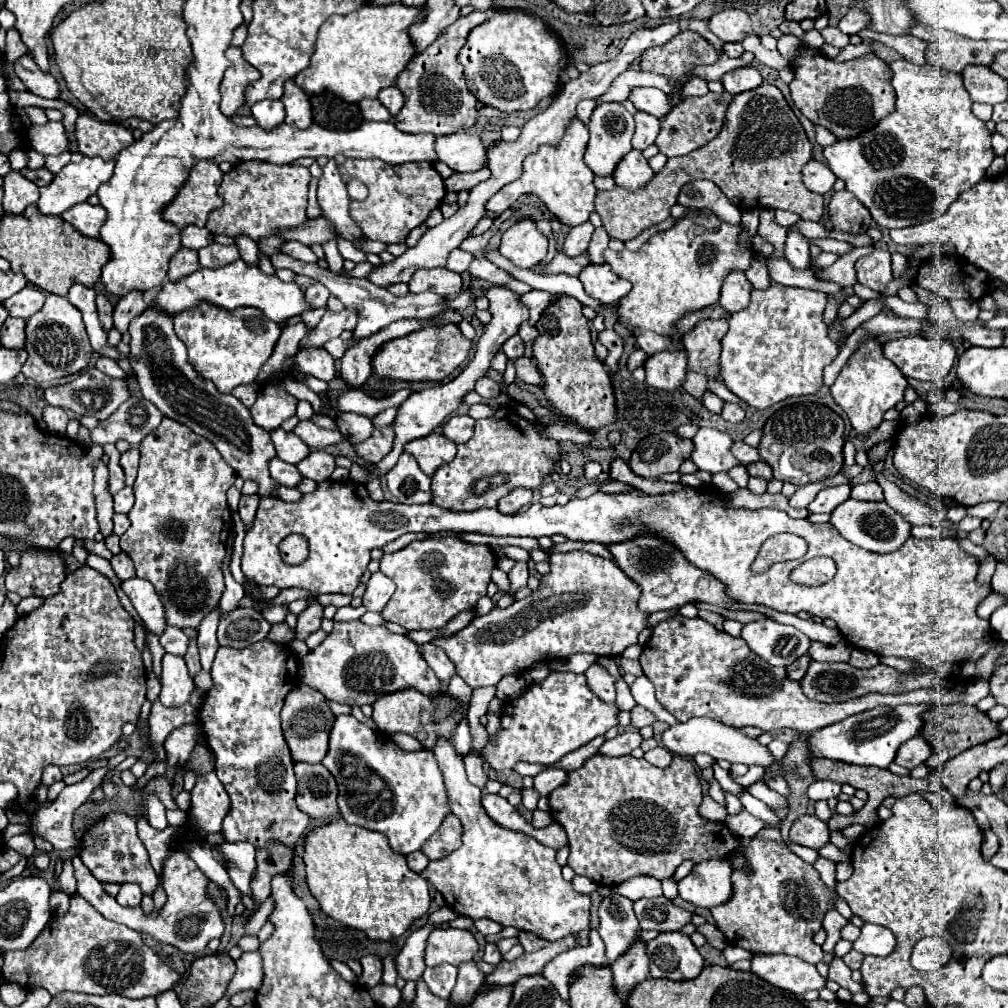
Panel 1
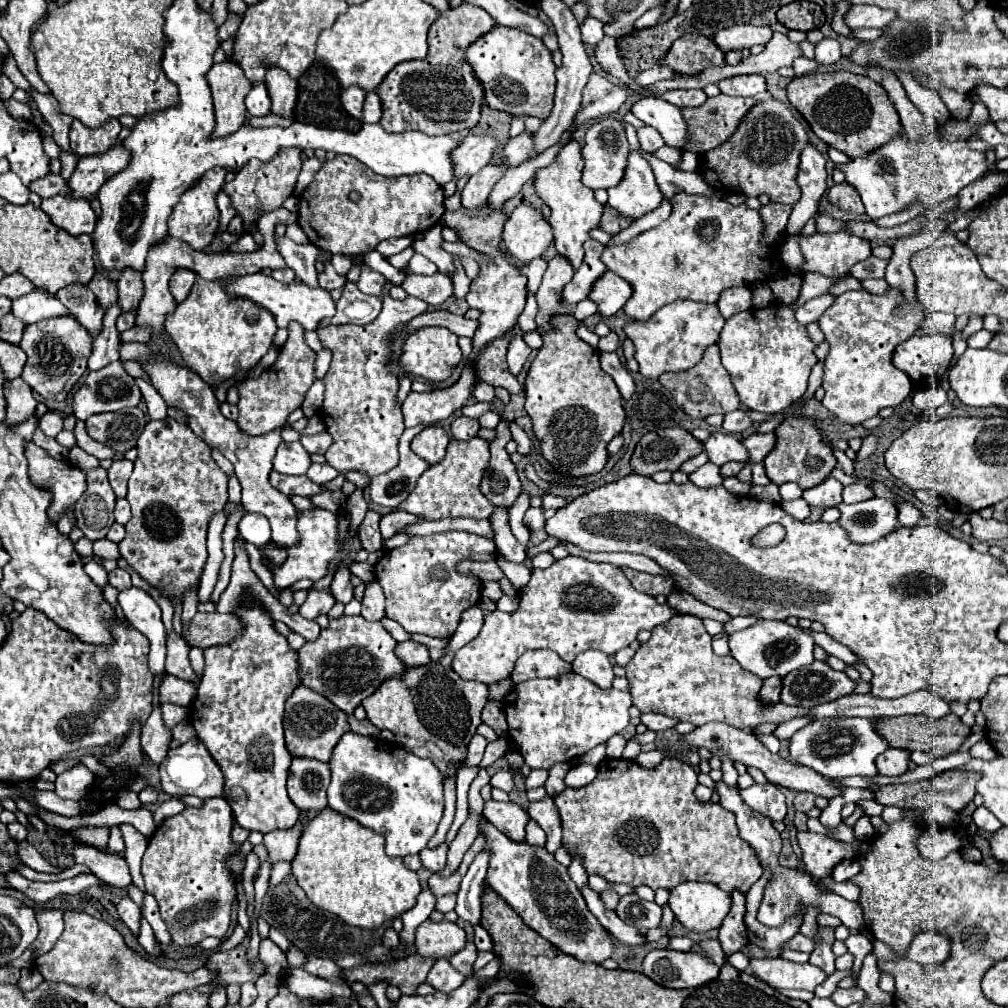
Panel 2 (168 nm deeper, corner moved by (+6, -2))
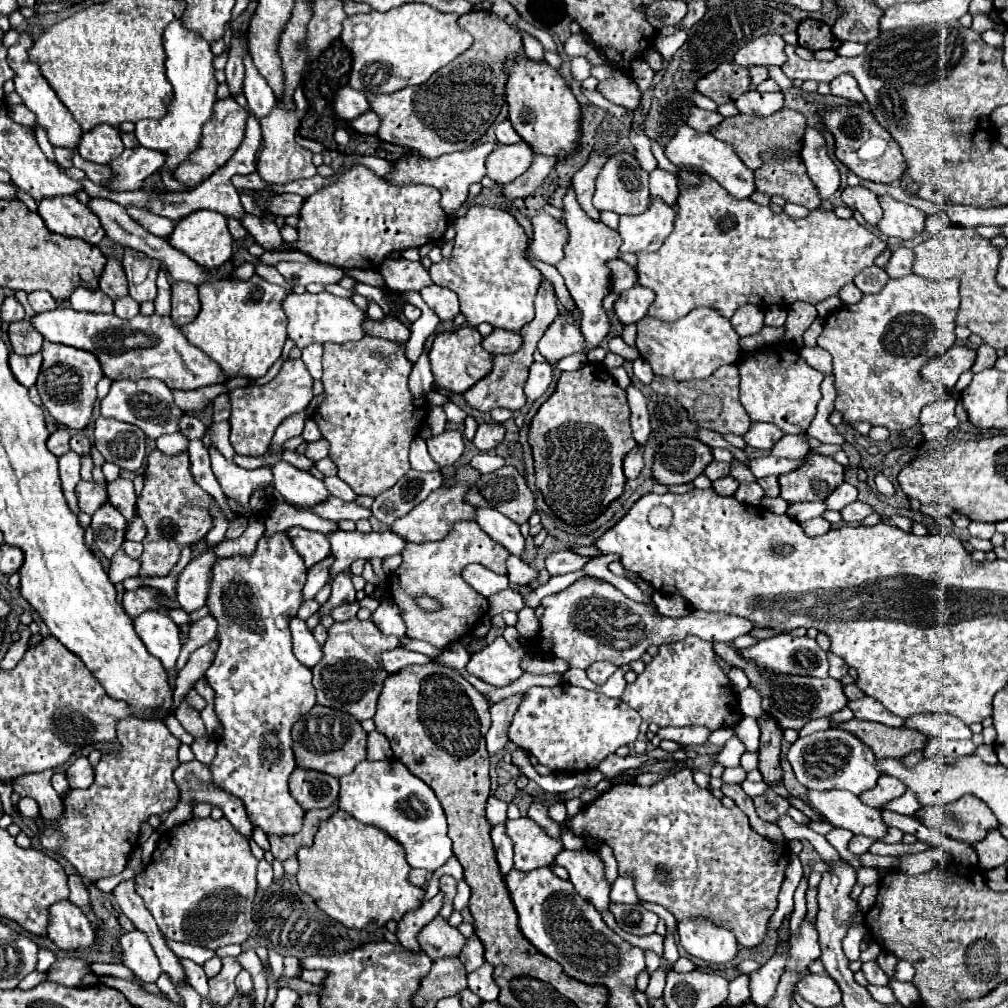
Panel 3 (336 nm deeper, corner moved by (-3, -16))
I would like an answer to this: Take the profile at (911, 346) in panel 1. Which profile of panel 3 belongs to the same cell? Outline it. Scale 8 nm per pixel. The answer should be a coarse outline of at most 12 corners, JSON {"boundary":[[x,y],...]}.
{"boundary":[[954,346],[932,358],[920,374],[954,388],[970,370],[976,348]]}

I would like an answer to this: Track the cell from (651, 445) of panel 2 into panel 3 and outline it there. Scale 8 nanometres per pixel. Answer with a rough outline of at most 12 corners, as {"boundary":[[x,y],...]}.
{"boundary":[[688,436],[660,446],[652,474],[664,486],[688,484],[712,448]]}

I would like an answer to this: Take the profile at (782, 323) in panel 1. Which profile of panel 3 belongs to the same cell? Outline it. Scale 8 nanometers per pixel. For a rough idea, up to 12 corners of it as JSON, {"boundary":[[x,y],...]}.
{"boundary":[[796,352],[740,354],[752,422],[804,434],[822,372]]}

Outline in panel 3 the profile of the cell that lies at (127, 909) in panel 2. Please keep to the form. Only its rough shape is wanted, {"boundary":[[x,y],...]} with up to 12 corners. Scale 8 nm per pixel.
{"boundary":[[144,932],[122,934],[122,964],[142,984],[162,968]]}

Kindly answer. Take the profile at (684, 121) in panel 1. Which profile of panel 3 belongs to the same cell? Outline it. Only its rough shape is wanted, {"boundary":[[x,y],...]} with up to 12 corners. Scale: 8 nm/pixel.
{"boundary":[[796,110],[726,118],[712,134],[758,170],[760,154],[802,150]]}

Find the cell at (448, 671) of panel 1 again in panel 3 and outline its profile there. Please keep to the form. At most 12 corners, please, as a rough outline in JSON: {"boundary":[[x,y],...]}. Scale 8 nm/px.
{"boundary":[[392,648],[382,668],[394,674],[410,664],[428,664],[428,656],[408,648]]}

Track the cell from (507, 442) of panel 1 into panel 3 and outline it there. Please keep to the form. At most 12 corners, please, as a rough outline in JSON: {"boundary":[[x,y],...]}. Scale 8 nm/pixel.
{"boundary":[[470,466],[454,488],[438,488],[392,524],[408,542],[442,540],[458,520],[474,520],[464,492],[480,478]]}

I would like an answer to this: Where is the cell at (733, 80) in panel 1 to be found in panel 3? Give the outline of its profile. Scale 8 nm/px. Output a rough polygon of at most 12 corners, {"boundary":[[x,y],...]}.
{"boundary":[[742,94],[736,102],[742,114],[772,116],[784,106],[784,94]]}

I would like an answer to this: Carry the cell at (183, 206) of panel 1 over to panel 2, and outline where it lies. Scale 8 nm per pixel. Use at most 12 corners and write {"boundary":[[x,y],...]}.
{"boundary":[[209,170],[183,192],[169,236],[203,250],[219,224],[227,170]]}

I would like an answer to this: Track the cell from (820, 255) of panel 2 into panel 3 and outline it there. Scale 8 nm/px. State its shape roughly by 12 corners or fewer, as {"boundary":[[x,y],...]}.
{"boundary":[[704,172],[638,254],[650,316],[730,318],[836,296],[884,240],[816,208],[792,220]]}

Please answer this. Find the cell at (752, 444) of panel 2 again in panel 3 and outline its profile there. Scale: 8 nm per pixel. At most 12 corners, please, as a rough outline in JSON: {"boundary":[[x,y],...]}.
{"boundary":[[786,434],[772,448],[778,458],[804,458],[810,444],[804,434]]}

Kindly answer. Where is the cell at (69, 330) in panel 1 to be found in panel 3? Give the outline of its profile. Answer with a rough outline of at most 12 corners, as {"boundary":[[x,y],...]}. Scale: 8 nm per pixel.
{"boundary":[[44,342],[36,382],[70,430],[90,424],[104,376],[92,352]]}

